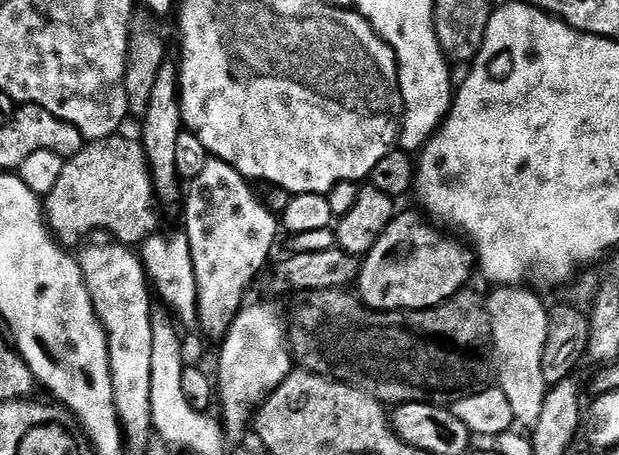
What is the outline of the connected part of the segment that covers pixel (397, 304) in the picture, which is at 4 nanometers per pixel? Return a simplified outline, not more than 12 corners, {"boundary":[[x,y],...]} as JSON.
{"boundary":[[393,216],[359,266],[382,313],[433,309],[467,286],[463,247]]}

